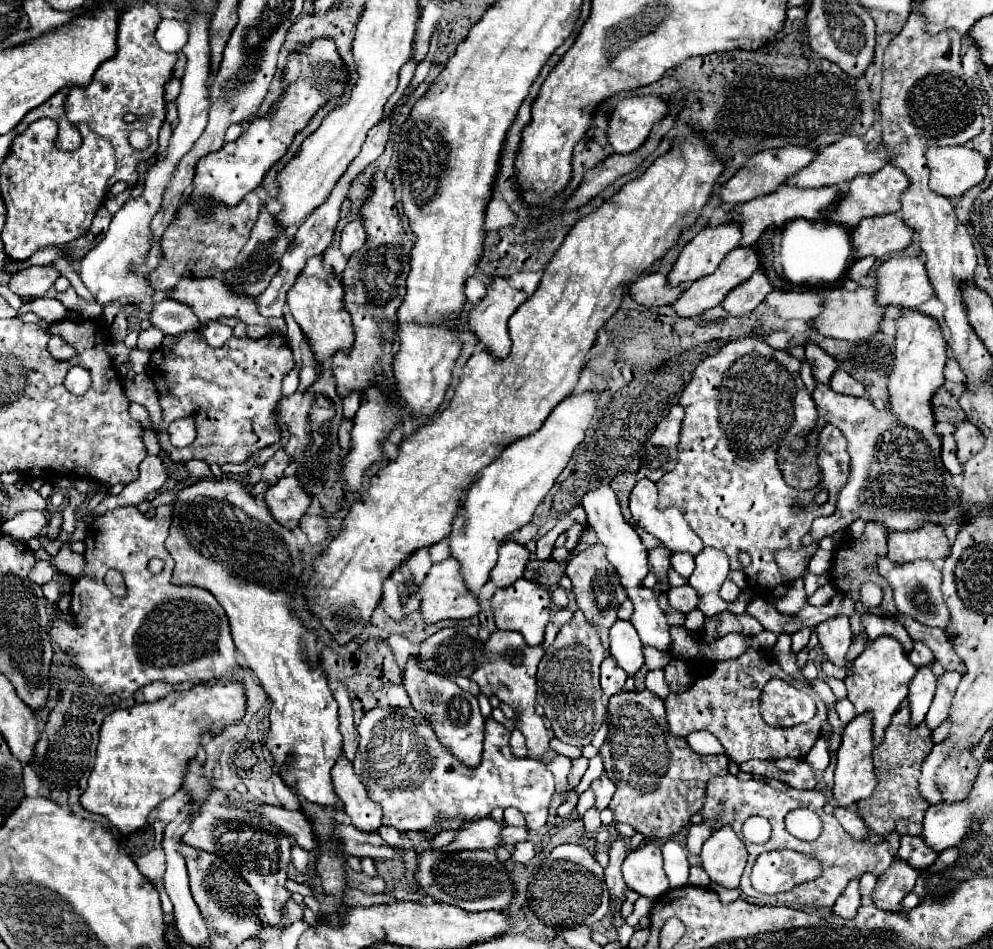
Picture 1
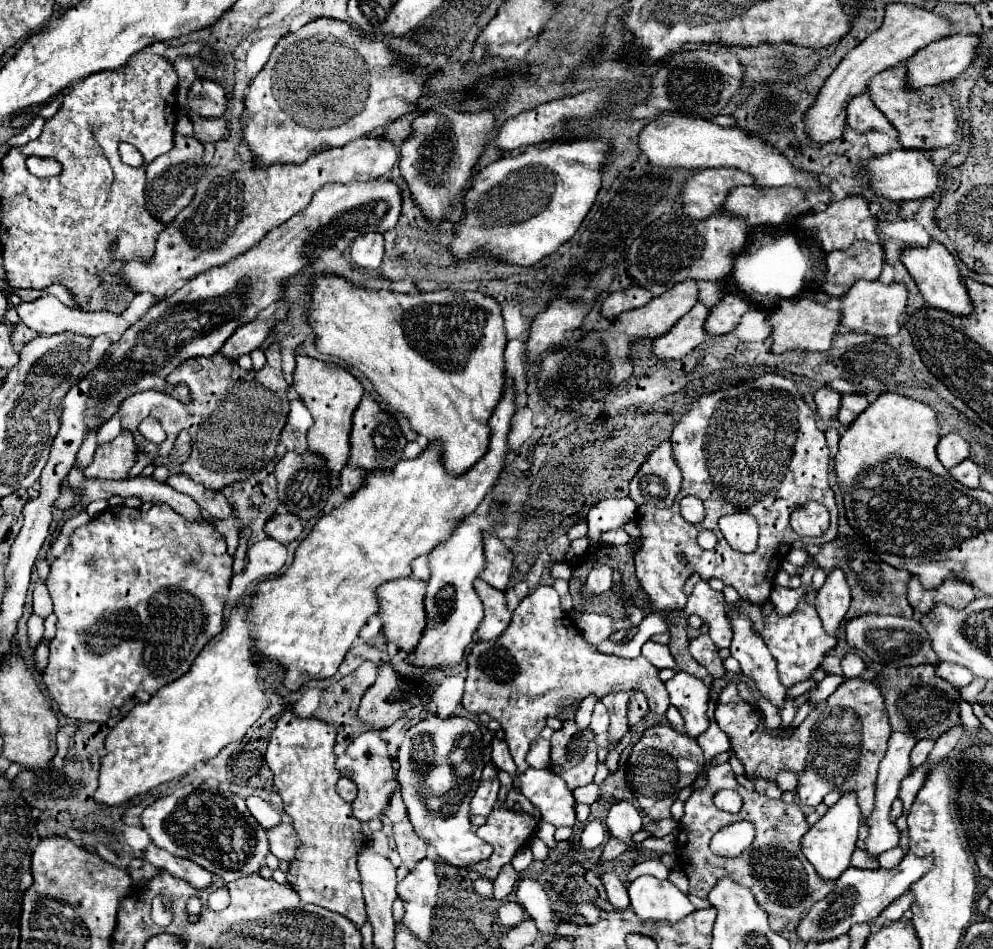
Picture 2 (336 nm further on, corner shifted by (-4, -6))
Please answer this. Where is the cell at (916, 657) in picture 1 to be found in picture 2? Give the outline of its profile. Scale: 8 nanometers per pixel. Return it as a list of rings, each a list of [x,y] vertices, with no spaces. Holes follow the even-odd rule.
[[[940,663],[940,665],[936,667],[936,671],[938,671],[938,675],[940,675],[942,679],[954,683],[956,687],[964,687],[964,685],[972,683],[972,679],[974,679],[974,675],[972,675],[970,669],[960,667],[960,665],[956,665],[956,663]]]

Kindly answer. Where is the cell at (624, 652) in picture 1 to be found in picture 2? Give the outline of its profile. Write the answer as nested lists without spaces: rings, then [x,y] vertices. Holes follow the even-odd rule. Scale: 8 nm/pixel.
[[[648,641],[648,643],[644,643],[644,647],[642,647],[642,655],[644,655],[656,669],[658,669],[658,667],[660,667],[660,669],[668,667],[668,669],[672,669],[672,671],[680,671],[678,665],[676,665],[676,661],[674,661],[674,657],[670,655],[670,649],[668,649],[666,645]]]

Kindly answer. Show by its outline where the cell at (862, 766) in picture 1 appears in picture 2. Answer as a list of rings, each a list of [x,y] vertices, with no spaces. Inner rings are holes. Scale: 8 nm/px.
[[[844,793],[842,799],[834,807],[830,807],[828,813],[802,837],[802,853],[814,865],[820,879],[824,881],[838,879],[850,867],[850,857],[858,839],[858,827],[860,827],[860,807],[856,803],[856,795]]]

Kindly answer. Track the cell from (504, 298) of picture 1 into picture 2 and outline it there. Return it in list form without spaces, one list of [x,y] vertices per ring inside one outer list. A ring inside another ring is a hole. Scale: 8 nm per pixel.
[[[324,273],[312,279],[312,295],[306,315],[316,339],[316,349],[324,355],[334,355],[354,369],[362,371],[374,385],[374,391],[394,411],[402,413],[414,433],[424,435],[430,443],[442,443],[442,465],[450,475],[466,473],[478,463],[490,443],[488,419],[504,393],[504,347],[506,331],[500,305],[496,299],[478,291],[452,293],[416,293],[404,295],[394,291],[368,291],[362,285],[350,283],[340,275]]]

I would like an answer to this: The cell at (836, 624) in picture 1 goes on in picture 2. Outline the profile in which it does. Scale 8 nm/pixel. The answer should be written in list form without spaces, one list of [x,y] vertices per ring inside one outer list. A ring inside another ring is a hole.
[[[836,567],[828,575],[826,583],[818,589],[814,605],[820,615],[824,631],[830,635],[836,635],[850,607],[850,587],[846,583],[846,573],[840,567]]]

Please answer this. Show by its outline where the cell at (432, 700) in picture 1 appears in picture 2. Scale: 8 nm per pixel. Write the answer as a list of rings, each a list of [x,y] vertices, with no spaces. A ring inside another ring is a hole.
[[[430,715],[408,729],[406,739],[398,749],[398,781],[402,785],[410,823],[422,841],[430,843],[444,861],[456,867],[468,867],[492,855],[492,847],[482,841],[470,825],[470,799],[478,789],[480,773],[484,769],[482,751],[482,731],[474,721],[464,717],[440,719],[438,715]],[[428,797],[438,799],[438,811],[426,807],[424,801]]]

